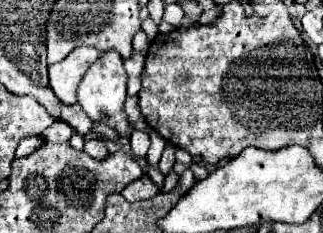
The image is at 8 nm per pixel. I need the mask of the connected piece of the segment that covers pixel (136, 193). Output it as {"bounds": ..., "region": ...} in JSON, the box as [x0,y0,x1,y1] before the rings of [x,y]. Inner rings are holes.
{"bounds":[122,174,160,202],"region":[[[144,174],[142,178],[138,178],[136,182],[128,184],[124,190],[122,190],[122,196],[128,200],[128,202],[138,202],[138,200],[150,200],[158,194],[160,190],[156,188],[156,184],[148,178],[148,174]]]}

